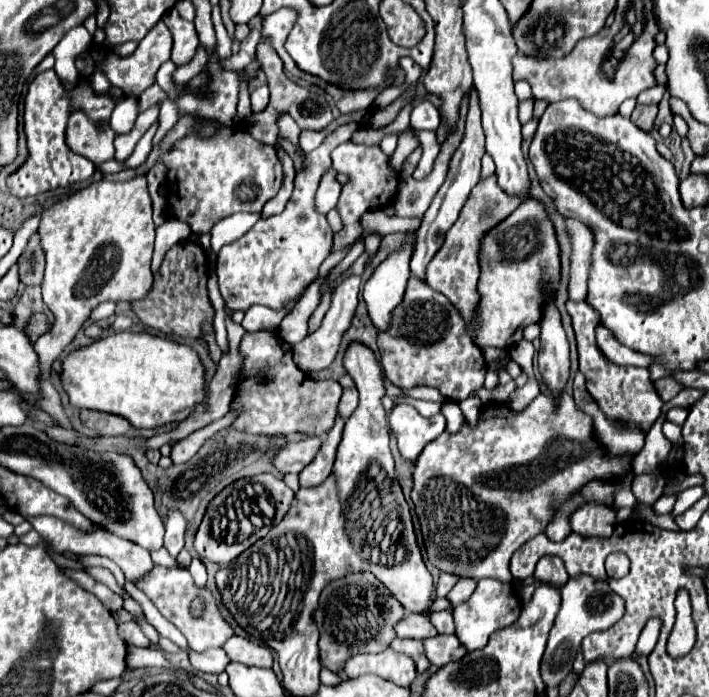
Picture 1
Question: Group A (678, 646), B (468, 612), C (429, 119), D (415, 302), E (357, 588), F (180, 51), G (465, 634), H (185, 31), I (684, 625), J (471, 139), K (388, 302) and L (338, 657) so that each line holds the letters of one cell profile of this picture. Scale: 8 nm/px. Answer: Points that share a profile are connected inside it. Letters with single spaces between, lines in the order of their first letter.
A I
B G
C
D
E L
F H
J
K

